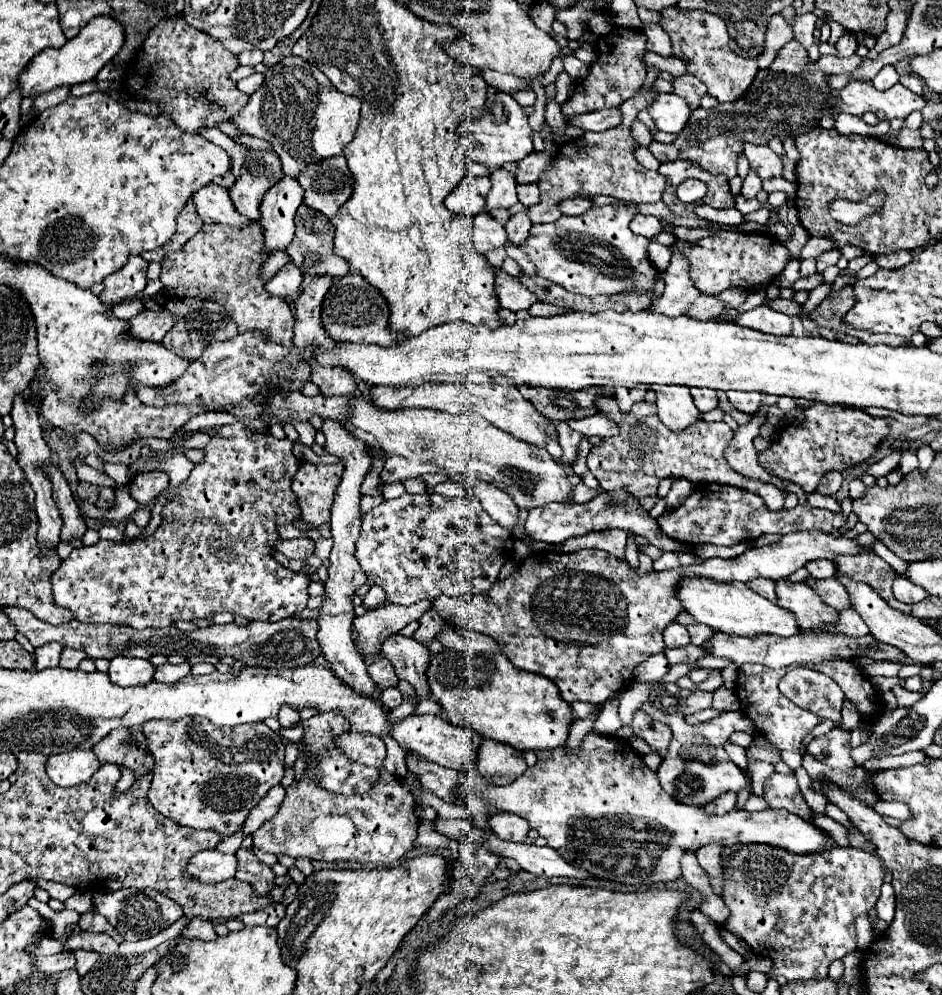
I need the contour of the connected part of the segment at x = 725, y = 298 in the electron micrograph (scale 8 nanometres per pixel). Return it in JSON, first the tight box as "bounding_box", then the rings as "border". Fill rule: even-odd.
{"bounding_box":[714,288,748,308],"border":[[[732,288],[732,290],[724,290],[720,294],[714,294],[714,298],[720,298],[722,302],[726,302],[728,308],[740,308],[746,302],[748,292],[740,290],[740,288]]]}

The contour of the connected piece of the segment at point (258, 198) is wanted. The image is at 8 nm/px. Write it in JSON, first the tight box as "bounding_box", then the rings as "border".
{"bounding_box":[230,150,282,220],"border":[[[252,150],[252,154],[244,160],[240,180],[230,188],[230,198],[236,210],[250,220],[260,220],[262,196],[280,178],[282,168],[276,154]]]}

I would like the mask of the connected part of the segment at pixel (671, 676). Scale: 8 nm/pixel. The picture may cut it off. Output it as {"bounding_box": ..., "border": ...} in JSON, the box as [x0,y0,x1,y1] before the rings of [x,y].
{"bounding_box":[662,660,700,682],"border":[[[696,660],[696,664],[674,664],[674,666],[668,670],[668,674],[664,676],[662,682],[676,682],[678,678],[686,676],[686,674],[688,674],[692,668],[696,668],[696,666],[700,666],[698,660]]]}

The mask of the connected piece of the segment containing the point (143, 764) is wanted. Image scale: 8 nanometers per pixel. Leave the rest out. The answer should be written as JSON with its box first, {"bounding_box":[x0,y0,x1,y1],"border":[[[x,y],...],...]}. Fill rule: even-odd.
{"bounding_box":[92,728,154,778],"border":[[[122,728],[114,730],[112,734],[108,734],[108,738],[100,740],[92,748],[92,752],[100,758],[102,764],[110,762],[110,764],[132,768],[136,772],[136,778],[154,766],[154,758],[142,752],[140,748],[132,746],[130,730],[122,730]]]}

